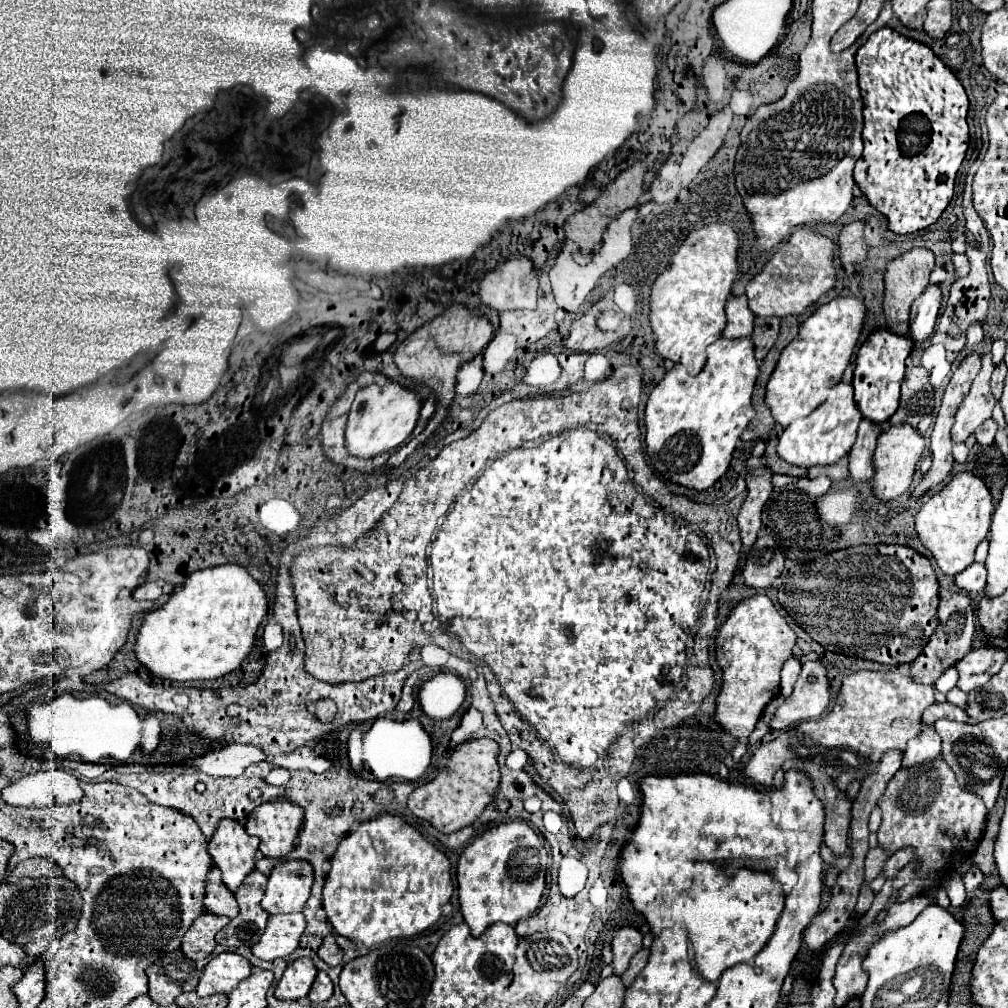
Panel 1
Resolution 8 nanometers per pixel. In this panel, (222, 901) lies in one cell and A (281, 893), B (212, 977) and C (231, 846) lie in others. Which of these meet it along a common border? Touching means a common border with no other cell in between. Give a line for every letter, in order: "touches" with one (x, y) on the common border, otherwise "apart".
A: apart
B: apart
C: touches (222, 880)

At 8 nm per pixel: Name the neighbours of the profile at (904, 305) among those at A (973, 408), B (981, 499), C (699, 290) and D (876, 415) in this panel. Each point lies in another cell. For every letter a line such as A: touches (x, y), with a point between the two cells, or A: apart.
A: apart
B: apart
C: apart
D: touches (896, 333)

